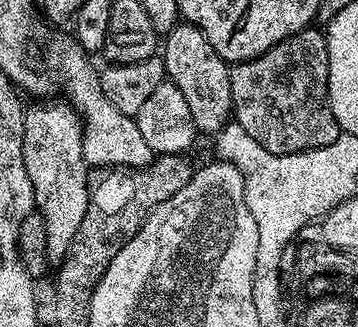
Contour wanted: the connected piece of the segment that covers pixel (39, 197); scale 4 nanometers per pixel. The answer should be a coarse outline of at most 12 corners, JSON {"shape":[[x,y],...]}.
{"shape":[[63,100],[23,116],[47,261],[89,208],[83,119]]}

